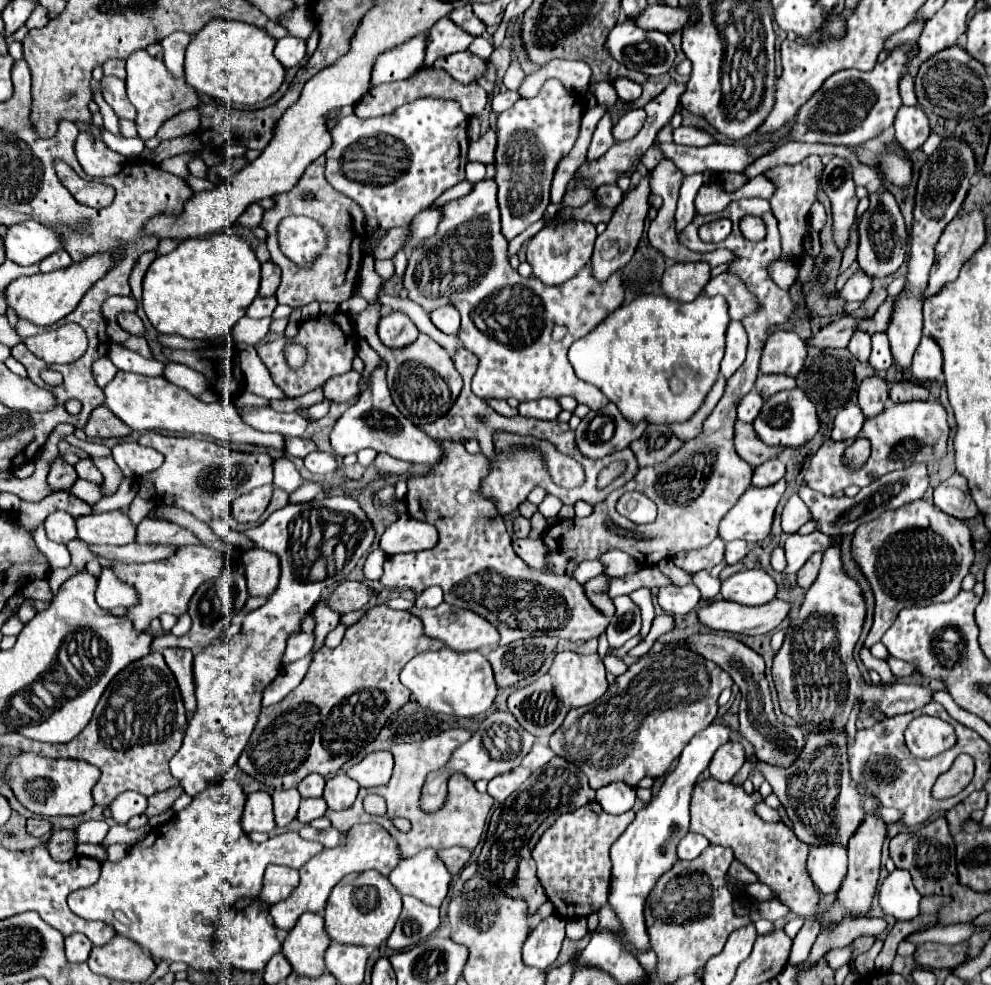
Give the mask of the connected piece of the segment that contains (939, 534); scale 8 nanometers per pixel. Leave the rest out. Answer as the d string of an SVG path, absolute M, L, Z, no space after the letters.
M914 500L862 524L854 534L852 550L876 596L874 626L866 638L868 648L884 636L902 608L952 600L974 562L968 526L926 500Z

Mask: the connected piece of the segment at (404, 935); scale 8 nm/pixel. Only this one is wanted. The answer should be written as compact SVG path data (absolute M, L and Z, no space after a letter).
M402 896L402 902L404 910L394 926L394 932L386 942L392 950L404 950L418 944L428 934L432 934L440 924L438 908L428 906L412 896Z

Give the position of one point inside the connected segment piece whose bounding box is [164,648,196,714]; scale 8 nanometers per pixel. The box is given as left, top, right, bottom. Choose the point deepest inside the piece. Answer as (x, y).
(180, 661)

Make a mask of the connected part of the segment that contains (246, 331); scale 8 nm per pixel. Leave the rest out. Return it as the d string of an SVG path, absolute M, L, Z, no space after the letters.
M244 316L232 330L232 336L236 342L244 342L244 344L252 344L256 346L270 330L270 322L272 318L260 318L260 320L252 320L248 316Z

